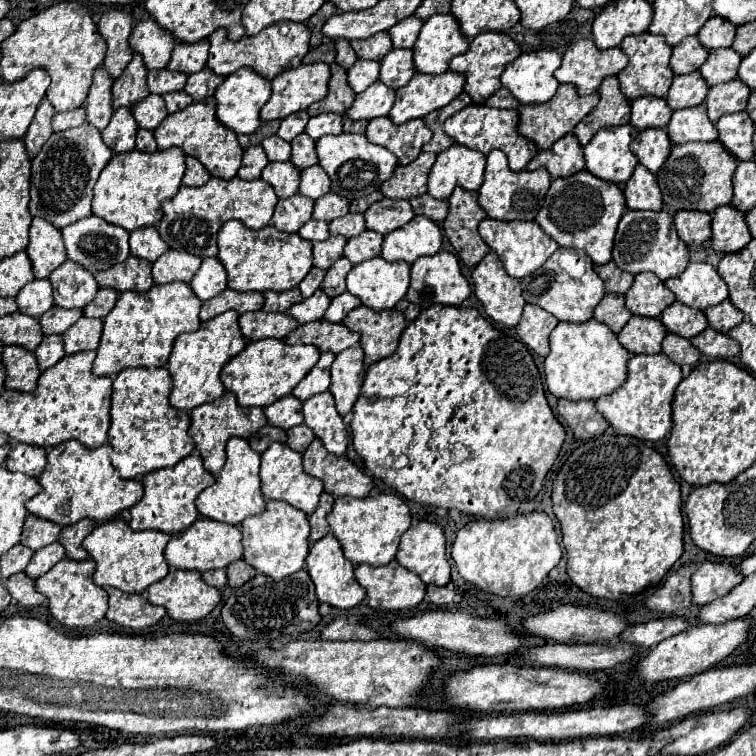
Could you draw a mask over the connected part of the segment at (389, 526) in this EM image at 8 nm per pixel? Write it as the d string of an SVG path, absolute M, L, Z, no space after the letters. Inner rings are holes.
M378 494L366 498L342 496L336 498L332 512L328 514L328 524L332 534L338 538L344 556L354 564L384 566L394 560L400 544L400 536L410 528L410 508L398 494Z

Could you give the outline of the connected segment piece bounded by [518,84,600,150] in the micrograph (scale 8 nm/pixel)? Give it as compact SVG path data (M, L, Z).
M560 84L556 94L552 96L552 100L544 102L544 104L524 104L518 108L518 114L520 114L518 132L524 138L530 138L540 150L548 150L558 138L570 134L574 130L574 126L594 110L598 100L600 100L598 94L578 96L578 92L572 84Z

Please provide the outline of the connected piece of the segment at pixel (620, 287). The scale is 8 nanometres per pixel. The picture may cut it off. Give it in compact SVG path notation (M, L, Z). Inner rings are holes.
M608 262L604 266L596 266L594 268L598 272L598 276L604 280L606 292L614 292L614 294L626 294L628 288L634 282L634 276L628 272L622 272L614 262Z

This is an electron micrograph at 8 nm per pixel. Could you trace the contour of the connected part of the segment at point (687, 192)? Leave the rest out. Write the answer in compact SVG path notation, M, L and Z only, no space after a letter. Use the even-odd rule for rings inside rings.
M688 142L676 144L664 162L664 166L656 172L658 186L664 196L664 204L670 210L702 210L714 212L718 206L730 204L732 200L732 176L738 166L738 160L728 154L720 142Z

